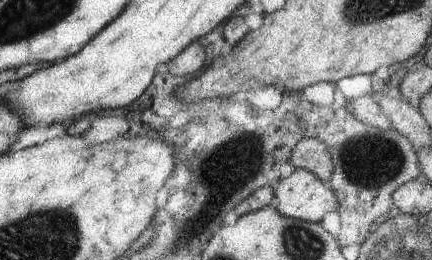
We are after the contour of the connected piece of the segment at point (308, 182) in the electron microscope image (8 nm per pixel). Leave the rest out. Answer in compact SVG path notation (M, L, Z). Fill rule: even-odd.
M295 169L286 178L278 178L276 183L273 196L278 199L278 205L275 209L281 215L319 223L327 212L337 210L336 195L307 170Z

